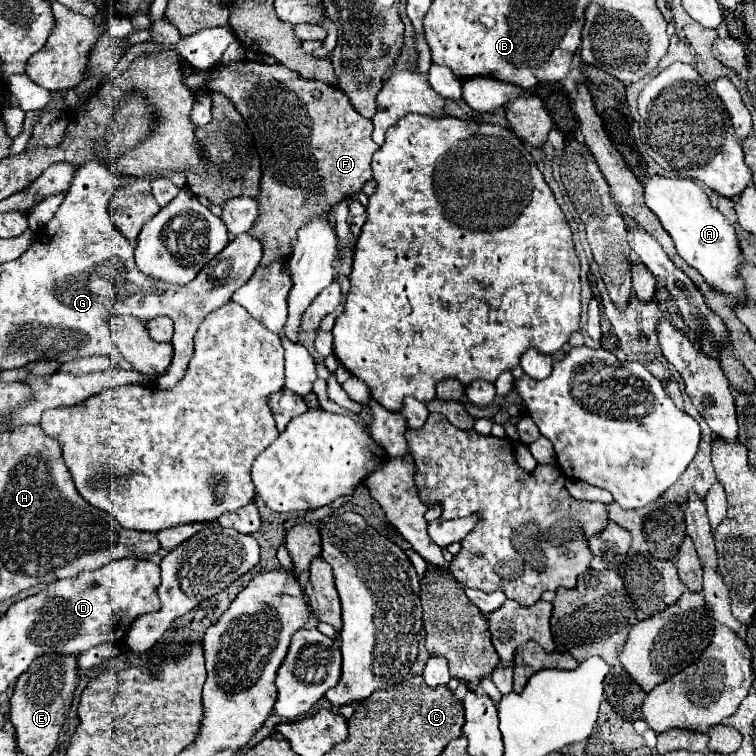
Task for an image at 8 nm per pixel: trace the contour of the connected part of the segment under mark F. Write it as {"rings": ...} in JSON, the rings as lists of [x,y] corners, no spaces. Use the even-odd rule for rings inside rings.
{"rings":[[[238,60],[238,64],[226,64],[222,68],[208,70],[206,80],[194,92],[224,94],[242,114],[254,134],[256,150],[262,160],[262,192],[256,198],[260,202],[260,216],[254,222],[250,236],[262,242],[262,268],[270,266],[276,260],[288,262],[294,252],[298,228],[302,228],[302,224],[308,224],[312,218],[330,214],[338,202],[342,202],[350,192],[360,192],[364,182],[372,178],[370,162],[372,154],[378,150],[372,140],[372,120],[362,118],[362,114],[356,112],[354,106],[350,106],[350,98],[334,86],[318,80],[306,80],[298,72],[284,68],[282,64],[268,66],[260,62]]]}

